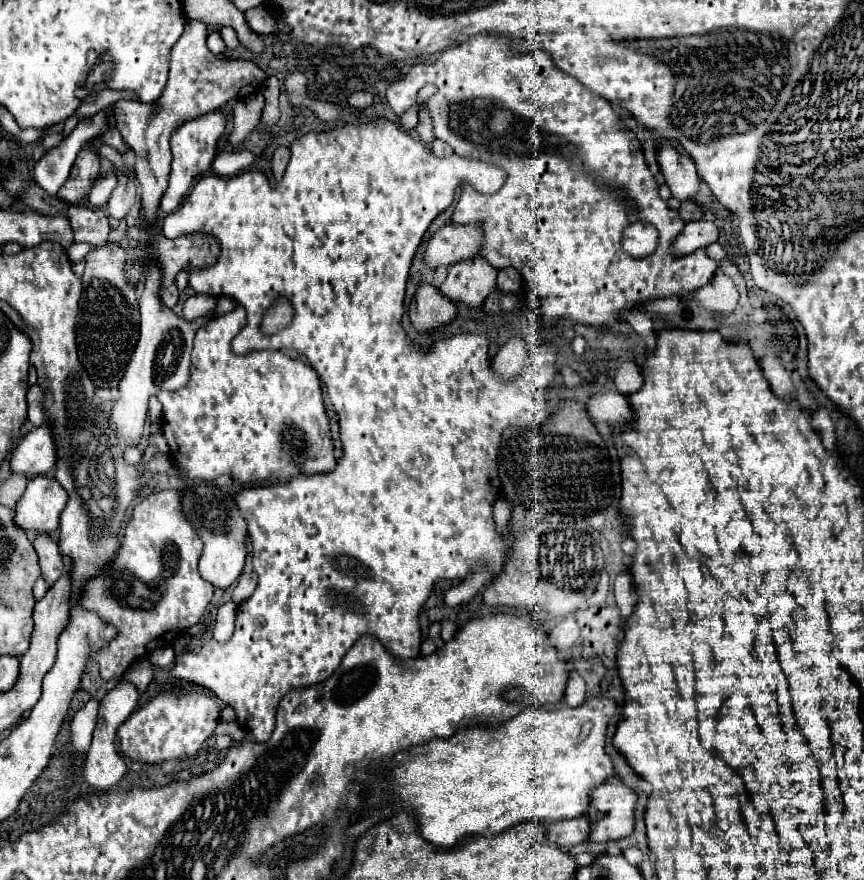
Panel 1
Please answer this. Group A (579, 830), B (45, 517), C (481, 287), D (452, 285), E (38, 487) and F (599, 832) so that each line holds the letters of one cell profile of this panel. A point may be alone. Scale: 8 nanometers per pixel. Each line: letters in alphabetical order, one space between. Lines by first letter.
A
B E
C D
F

